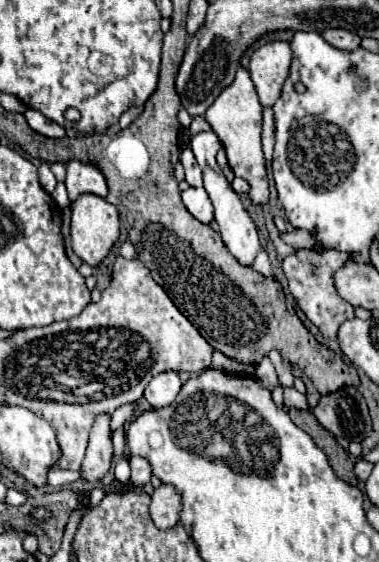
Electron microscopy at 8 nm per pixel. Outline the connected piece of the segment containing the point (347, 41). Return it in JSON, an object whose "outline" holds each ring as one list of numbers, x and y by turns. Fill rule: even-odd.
{"outline":[[329,28,321,32,329,44,333,44,339,50,357,50,361,44,361,38,349,30,343,28]]}

